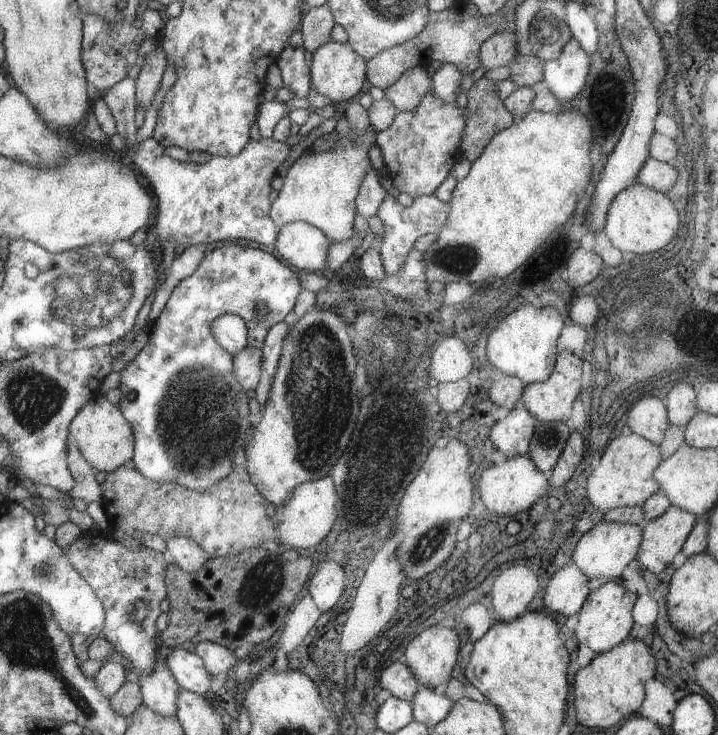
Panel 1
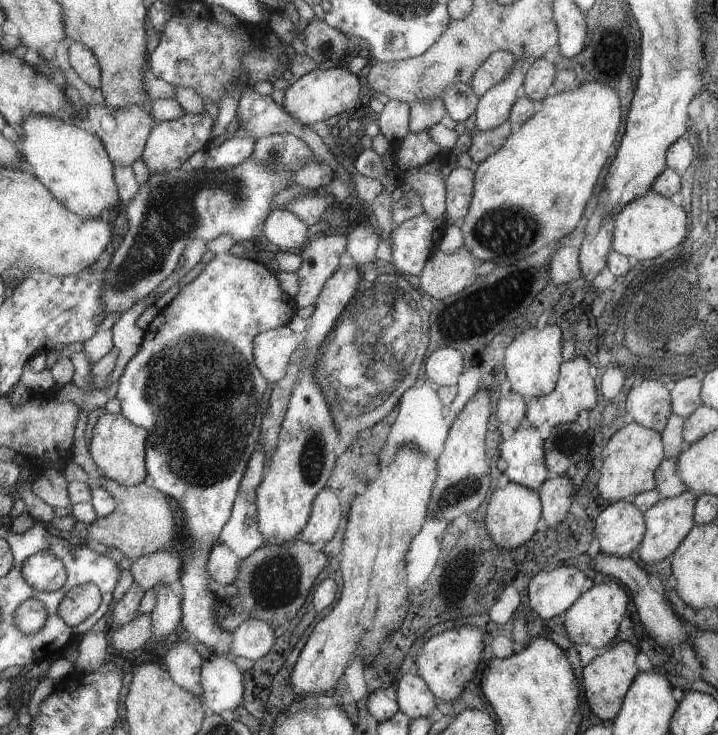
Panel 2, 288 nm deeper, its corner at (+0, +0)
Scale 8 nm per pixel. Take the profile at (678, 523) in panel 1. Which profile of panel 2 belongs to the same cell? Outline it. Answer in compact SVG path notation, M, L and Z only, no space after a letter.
M683 492L677 498L667 498L667 500L659 500L657 504L653 504L649 510L645 510L645 538L643 542L637 546L637 558L641 560L641 566L653 566L653 564L661 564L663 560L667 560L685 540L685 536L695 528L695 518L693 518L693 510L695 510L695 494L691 492Z

